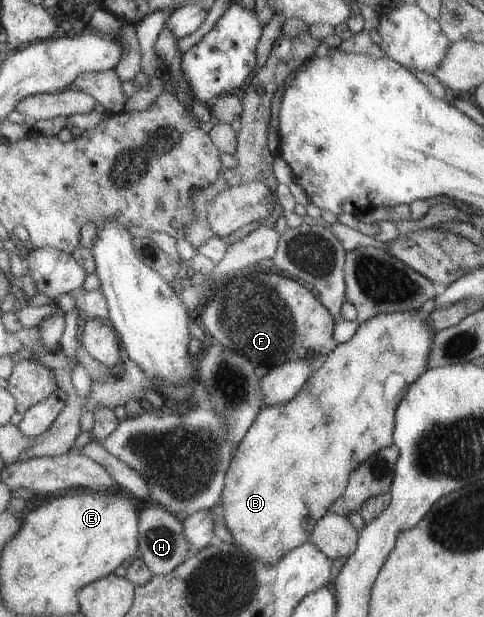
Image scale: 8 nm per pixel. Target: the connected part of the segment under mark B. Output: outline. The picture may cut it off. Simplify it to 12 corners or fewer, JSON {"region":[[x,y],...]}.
{"region":[[372,316],[232,451],[229,543],[309,540],[392,444],[435,333]]}

